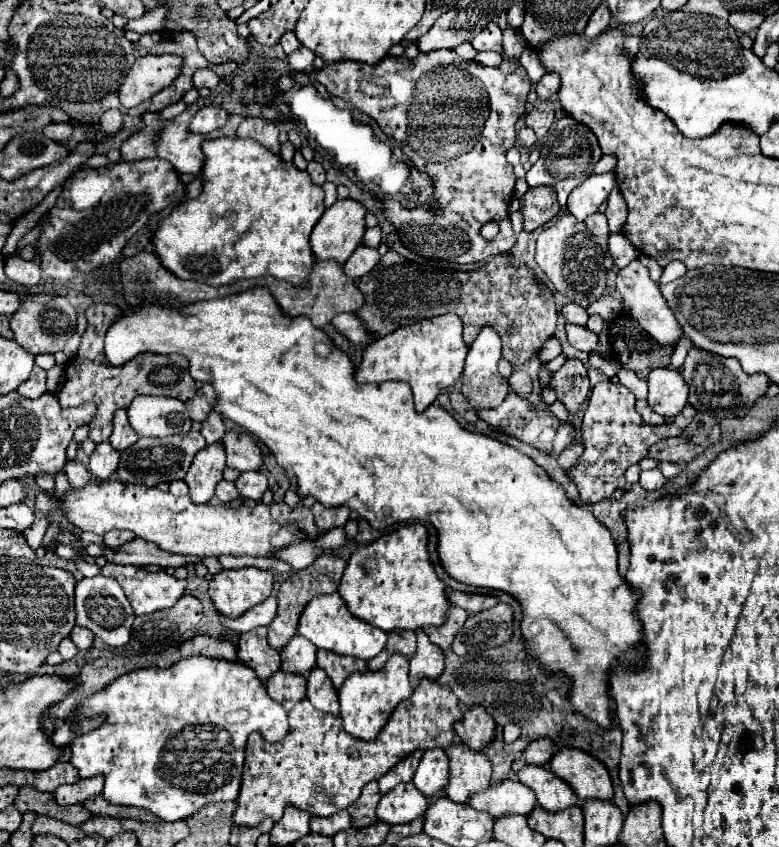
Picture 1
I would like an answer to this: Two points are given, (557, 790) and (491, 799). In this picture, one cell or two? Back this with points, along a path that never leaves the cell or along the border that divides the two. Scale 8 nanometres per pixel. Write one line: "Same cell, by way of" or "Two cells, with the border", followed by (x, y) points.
Two cells, with the border (516, 778), (521, 783), (524, 783), (524, 786), (531, 787), (531, 789), (535, 792), (538, 804)

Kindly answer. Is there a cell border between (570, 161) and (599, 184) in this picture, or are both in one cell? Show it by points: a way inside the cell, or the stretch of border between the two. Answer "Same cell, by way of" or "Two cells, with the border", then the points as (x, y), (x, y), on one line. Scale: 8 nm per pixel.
Two cells, with the border (565, 211), (567, 199), (571, 191), (594, 174)

